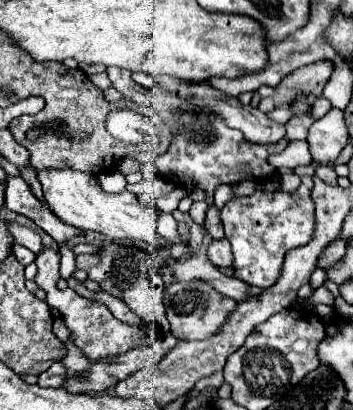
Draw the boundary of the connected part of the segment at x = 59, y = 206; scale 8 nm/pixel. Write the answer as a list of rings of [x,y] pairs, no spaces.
[[[39,170],[39,182],[43,186],[45,200],[49,204],[49,210],[63,222],[93,230],[109,236],[111,240],[145,240],[149,244],[157,242],[157,226],[155,226],[155,212],[147,206],[143,206],[133,194],[121,192],[121,194],[109,194],[101,188],[97,176],[79,172],[79,170]]]

